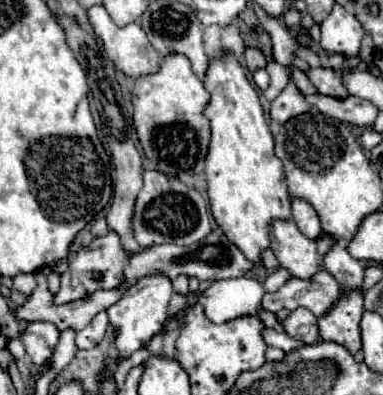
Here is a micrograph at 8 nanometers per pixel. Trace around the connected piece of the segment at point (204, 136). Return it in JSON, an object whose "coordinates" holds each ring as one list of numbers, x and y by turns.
{"coordinates":[[169,54,161,62,157,74,141,76,135,80,133,90,133,122,145,156,157,162,157,168,169,176,179,172,201,174,209,150,209,120,203,116,209,104,209,92,203,82,193,74,189,58,183,54]]}

